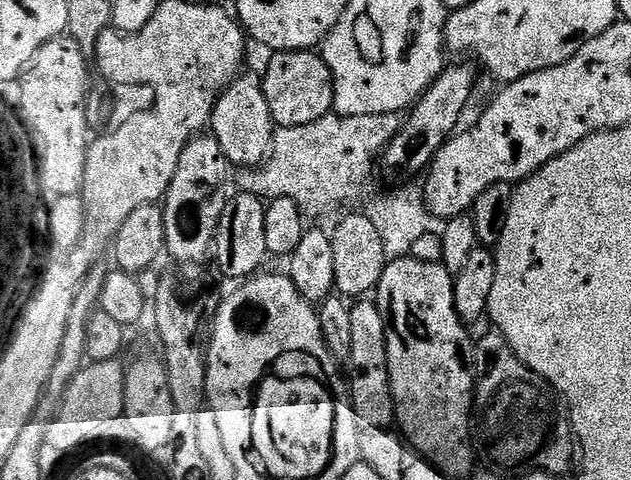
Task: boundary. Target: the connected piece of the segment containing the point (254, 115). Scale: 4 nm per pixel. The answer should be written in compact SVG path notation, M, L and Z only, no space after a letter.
M238 74L237 78L225 88L224 93L213 106L211 134L219 141L223 153L230 164L237 169L260 167L273 150L275 124L271 109L267 105L265 91L261 88L262 76Z

